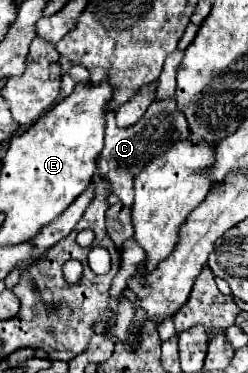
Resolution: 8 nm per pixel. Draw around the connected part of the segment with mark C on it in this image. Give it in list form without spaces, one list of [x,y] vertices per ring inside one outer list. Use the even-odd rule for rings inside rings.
[[[162,100],[152,102],[142,116],[142,120],[128,128],[118,128],[114,112],[106,114],[106,136],[104,136],[104,150],[98,156],[98,174],[110,182],[112,192],[120,198],[122,204],[131,207],[134,202],[134,178],[144,170],[144,166],[168,152],[174,142],[188,138],[188,124],[182,112],[176,110],[176,100]]]

